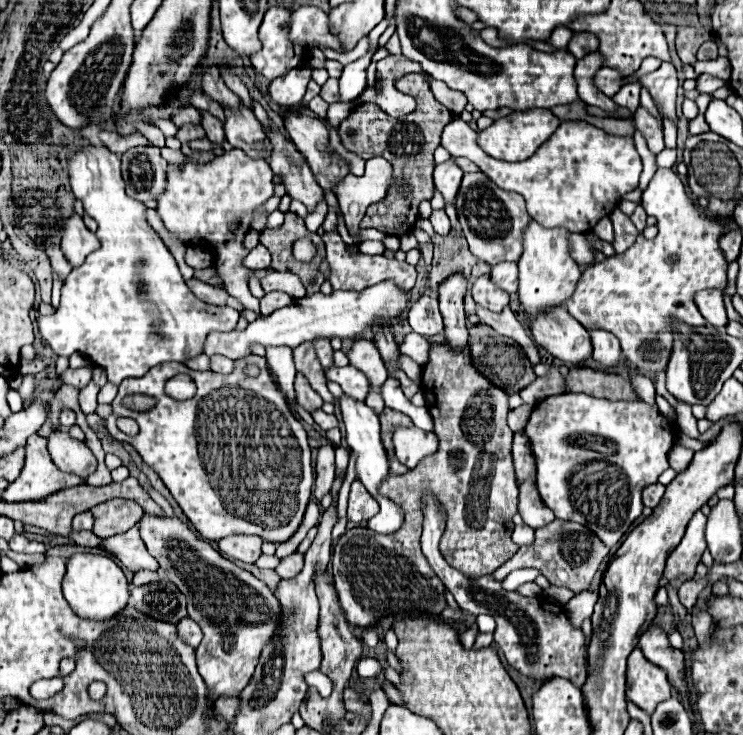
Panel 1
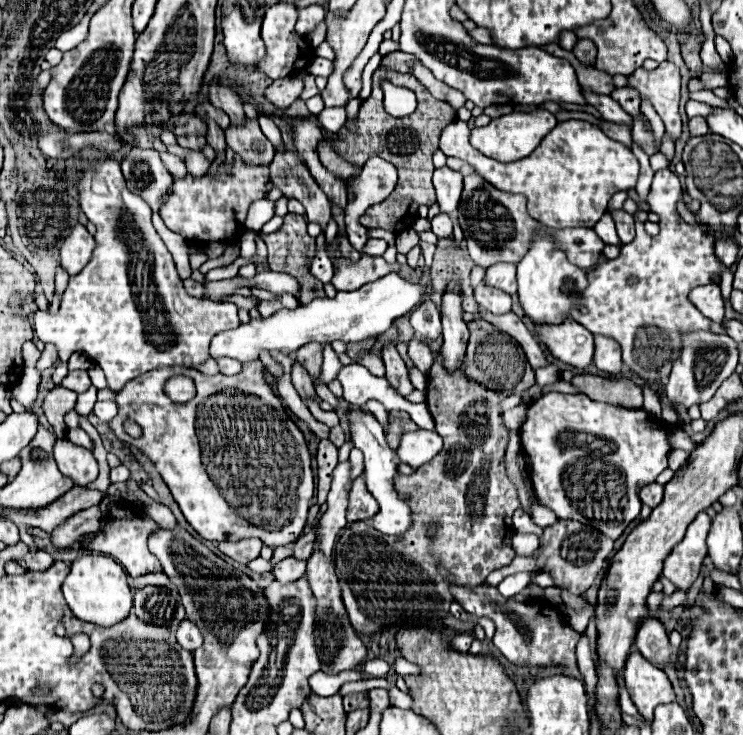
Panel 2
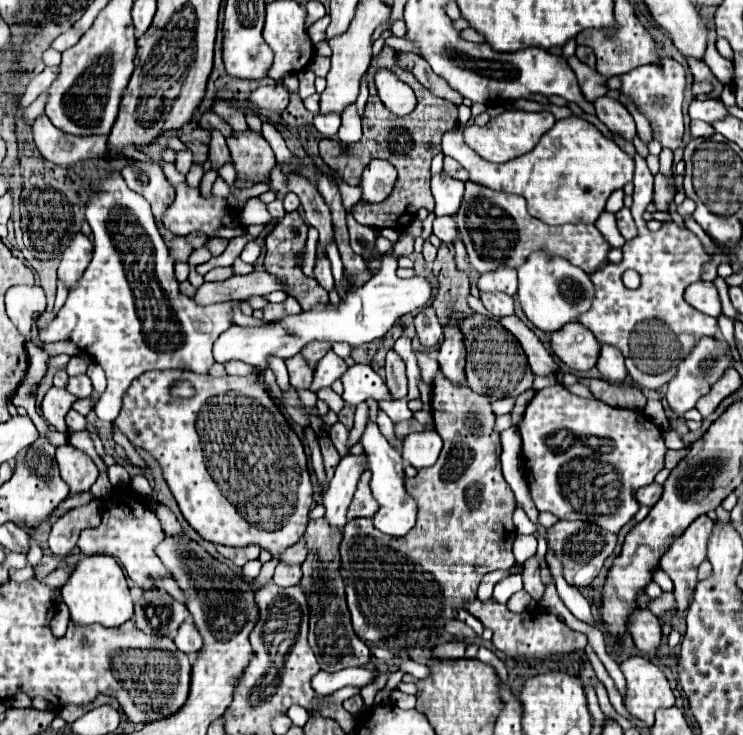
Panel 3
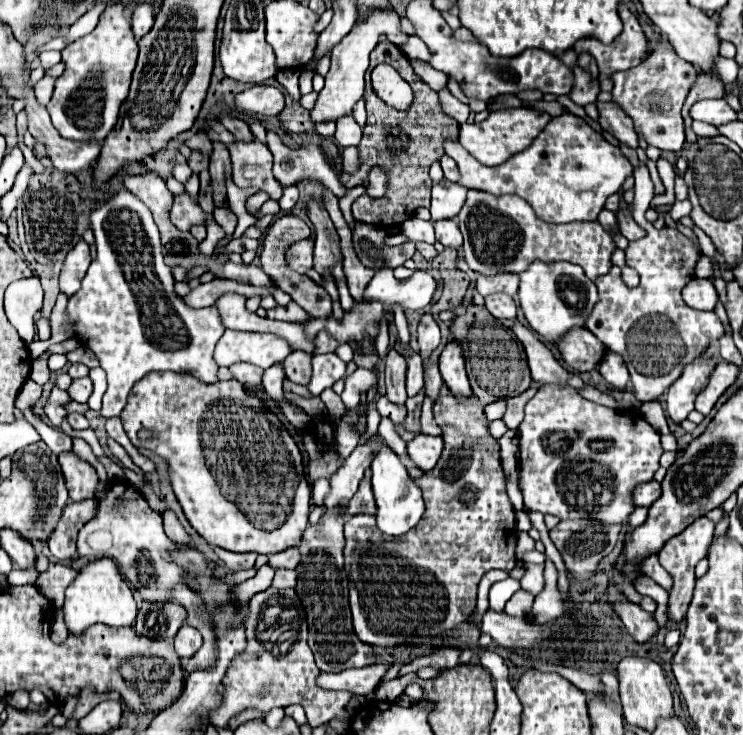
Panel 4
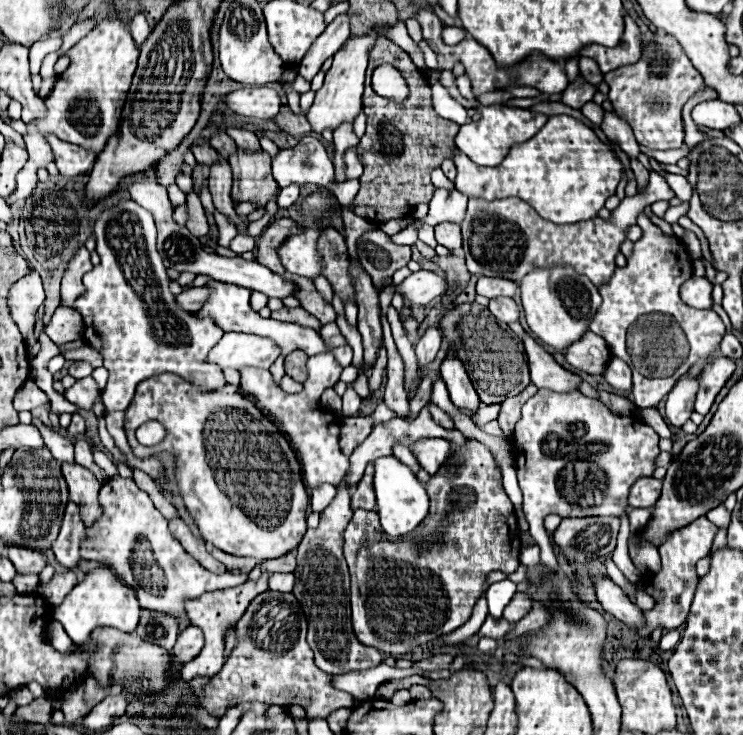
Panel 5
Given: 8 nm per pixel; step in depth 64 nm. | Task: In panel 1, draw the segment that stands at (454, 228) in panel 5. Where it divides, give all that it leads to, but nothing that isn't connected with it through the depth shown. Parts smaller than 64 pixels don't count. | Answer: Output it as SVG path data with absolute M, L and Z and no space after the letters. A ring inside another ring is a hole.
M434 210L430 216L430 222L432 222L436 234L448 234L450 232L450 220L448 220L444 210Z

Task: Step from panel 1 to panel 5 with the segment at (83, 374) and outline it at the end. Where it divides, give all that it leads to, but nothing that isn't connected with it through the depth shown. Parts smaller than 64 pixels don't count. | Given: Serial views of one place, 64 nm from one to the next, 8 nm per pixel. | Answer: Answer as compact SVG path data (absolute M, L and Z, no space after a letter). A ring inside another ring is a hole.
M92 376L80 378L80 380L74 382L72 388L68 388L64 392L64 396L66 396L68 402L76 404L80 410L92 410L92 404L94 404L94 400L98 396L98 386L96 386Z

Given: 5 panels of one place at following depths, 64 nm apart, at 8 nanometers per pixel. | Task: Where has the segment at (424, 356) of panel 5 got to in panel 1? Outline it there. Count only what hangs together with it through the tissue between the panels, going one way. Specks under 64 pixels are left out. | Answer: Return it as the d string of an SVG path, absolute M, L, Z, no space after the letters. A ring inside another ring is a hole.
M426 294L420 296L418 302L412 304L408 320L410 320L410 326L414 328L414 332L418 332L422 336L434 336L444 330L442 316L438 310L438 300L430 298Z

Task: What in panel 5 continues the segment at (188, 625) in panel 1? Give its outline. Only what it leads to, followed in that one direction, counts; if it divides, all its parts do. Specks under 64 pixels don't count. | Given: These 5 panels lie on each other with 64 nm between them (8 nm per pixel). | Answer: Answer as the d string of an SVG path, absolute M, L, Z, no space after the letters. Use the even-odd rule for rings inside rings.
M188 626L178 634L178 640L174 644L174 658L182 664L190 662L192 658L196 658L196 654L202 650L204 646L204 634L200 628L196 626Z

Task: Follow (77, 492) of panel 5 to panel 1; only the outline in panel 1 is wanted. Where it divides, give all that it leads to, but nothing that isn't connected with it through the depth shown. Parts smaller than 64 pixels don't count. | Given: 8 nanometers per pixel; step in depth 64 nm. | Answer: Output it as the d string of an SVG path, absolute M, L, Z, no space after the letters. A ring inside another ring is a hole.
M52 430L48 436L48 452L54 464L70 474L88 478L96 470L96 458L84 442L72 438L68 432Z

